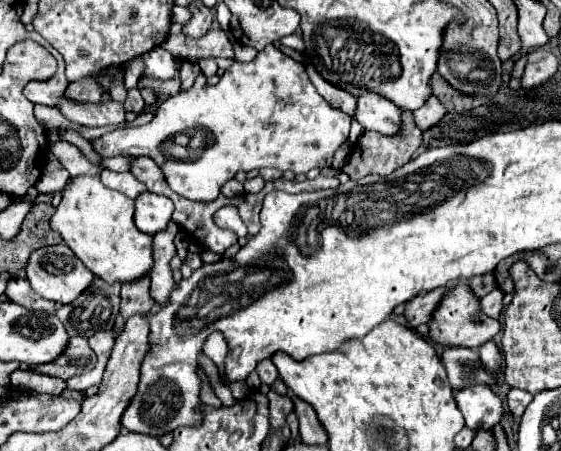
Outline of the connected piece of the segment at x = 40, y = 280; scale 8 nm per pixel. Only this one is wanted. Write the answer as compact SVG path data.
M60 243L60 245L54 245L54 247L42 247L42 249L34 251L30 261L28 261L26 275L28 275L32 289L40 297L50 299L54 303L62 303L62 305L72 303L94 281L94 275L82 265L82 261L78 261L78 257L74 257L72 249L66 243Z

